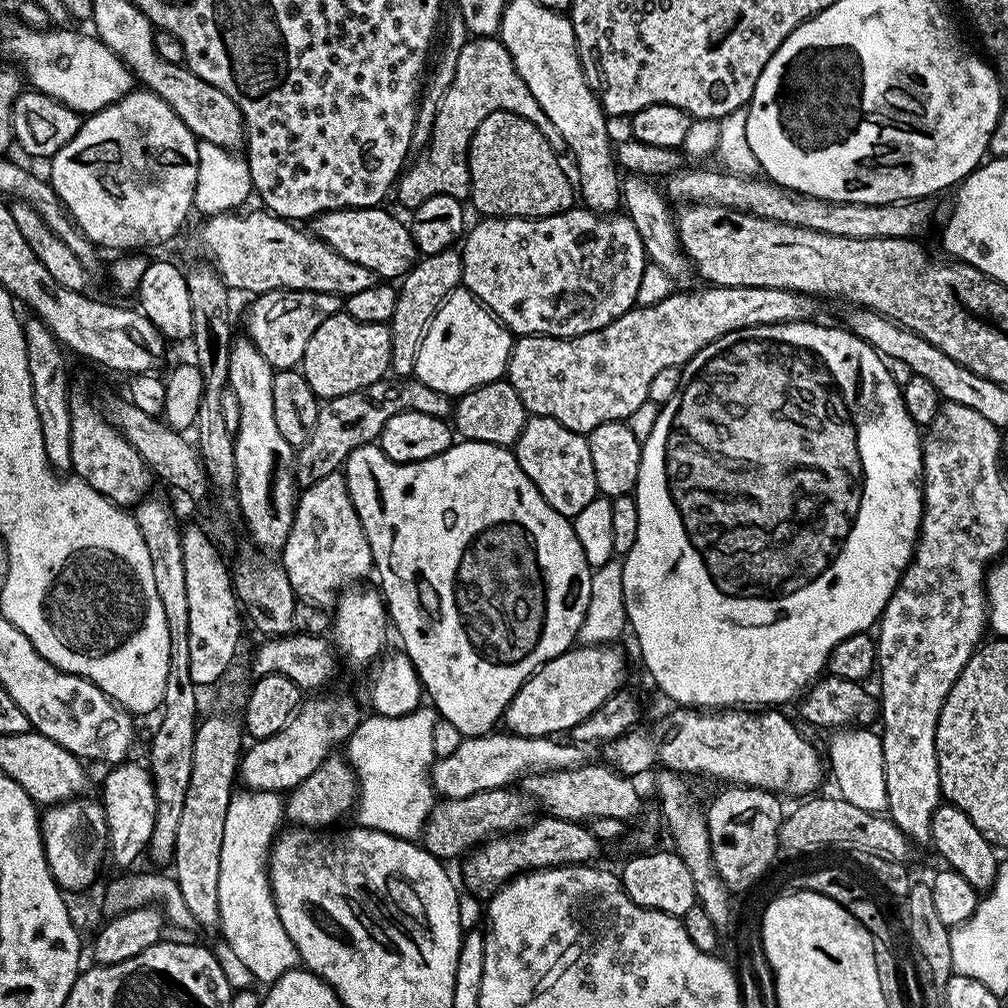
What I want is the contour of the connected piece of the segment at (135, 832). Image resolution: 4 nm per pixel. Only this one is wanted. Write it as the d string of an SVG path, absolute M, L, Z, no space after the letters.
M125 762L115 765L111 769L112 772L104 780L104 797L102 803L104 805L104 813L108 822L108 846L110 849L110 860L124 870L127 864L135 862L139 856L147 849L150 842L150 834L154 830L154 818L156 817L156 791L152 785L152 774L148 771L143 763L132 764L133 762Z

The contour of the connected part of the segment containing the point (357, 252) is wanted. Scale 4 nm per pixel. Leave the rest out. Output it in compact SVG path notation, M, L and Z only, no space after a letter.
M377 206L375 208L339 208L338 210L334 210L333 212L322 212L319 216L315 217L311 221L310 228L311 231L316 235L319 240L324 241L324 243L329 244L333 250L335 250L338 254L342 254L342 258L350 258L350 262L358 262L358 266L366 266L366 270L370 270L373 274L376 275L377 278L383 278L385 281L392 282L397 278L402 278L408 271L411 270L413 264L416 263L418 259L418 253L416 250L416 243L414 242L414 238L412 237L411 227L407 223L404 224L400 220L395 220L394 217L391 216L390 213L387 212L387 207Z

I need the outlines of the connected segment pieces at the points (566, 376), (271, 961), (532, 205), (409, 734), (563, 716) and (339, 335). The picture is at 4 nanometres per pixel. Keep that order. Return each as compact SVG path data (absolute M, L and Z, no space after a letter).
M704 286L701 292L679 292L673 291L666 299L654 305L646 305L644 307L633 307L631 312L622 314L614 322L610 322L604 328L599 328L593 332L587 332L581 336L521 336L512 345L512 353L508 359L508 370L506 379L508 383L514 386L514 390L518 390L518 398L522 398L524 407L528 409L533 416L545 416L546 418L554 418L558 422L562 422L562 426L566 426L570 430L581 434L592 432L598 426L602 426L606 422L627 421L630 414L634 414L634 410L638 410L638 406L642 406L642 402L648 400L650 394L650 382L654 382L654 378L658 373L667 368L680 368L688 363L688 359L698 350L702 350L702 346L706 346L710 342L714 342L720 336L725 336L727 332L733 332L739 328L753 328L754 326L762 326L763 324L789 324L791 320L808 320L811 317L812 304L811 299L805 298L798 292L787 292L781 288L717 288L715 286Z
M237 791L226 810L226 830L222 830L222 866L218 866L219 931L224 931L223 943L238 954L250 969L253 981L271 985L291 968L301 963L294 942L286 934L278 918L268 881L268 853L285 819L285 797L278 792Z
M513 112L486 114L468 147L470 204L484 218L535 218L567 212L574 204L574 184L568 181L560 159L542 130L526 118Z
M421 706L415 708L410 714L402 714L401 716L377 716L375 714L368 714L361 719L360 724L354 730L354 734L350 734L350 738L346 741L346 759L352 765L352 770L356 774L356 782L358 785L358 803L354 809L354 817L356 816L355 823L361 828L373 828L379 832L385 832L391 836L401 836L403 840L412 840L419 837L424 831L424 823L430 814L434 803L434 789L432 786L432 777L430 769L437 759L434 752L433 733L434 726L438 719L438 713L435 708L431 706Z
M612 644L573 646L558 658L546 662L514 694L504 712L503 727L513 736L555 737L556 732L571 733L578 722L590 718L610 694L625 687L628 664Z
M341 310L326 318L326 322L314 330L314 338L306 342L302 371L306 382L310 382L310 390L314 390L321 401L333 400L351 392L363 392L389 375L391 346L392 329L388 324L358 322Z

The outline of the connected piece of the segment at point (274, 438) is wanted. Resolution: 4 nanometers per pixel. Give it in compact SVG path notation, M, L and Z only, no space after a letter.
M240 334L233 339L229 346L229 380L228 386L238 398L238 406L241 407L238 428L234 433L235 444L233 446L234 462L236 463L236 497L240 501L240 514L242 524L248 527L252 540L261 553L283 553L284 543L292 529L294 514L296 513L296 501L298 499L298 485L294 471L294 449L286 438L278 430L278 421L274 418L274 378L276 372L262 358L262 354L249 340L247 335Z

